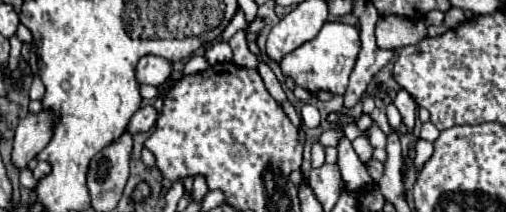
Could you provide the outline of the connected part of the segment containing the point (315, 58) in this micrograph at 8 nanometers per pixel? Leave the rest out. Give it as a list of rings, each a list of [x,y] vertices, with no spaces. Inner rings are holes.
[[[326,21],[320,29],[320,33],[294,49],[292,53],[284,55],[280,61],[280,69],[284,77],[294,79],[294,83],[310,93],[314,91],[330,91],[334,95],[344,95],[344,89],[348,85],[348,77],[354,69],[356,57],[360,53],[360,35],[354,25],[346,25],[340,21]]]

